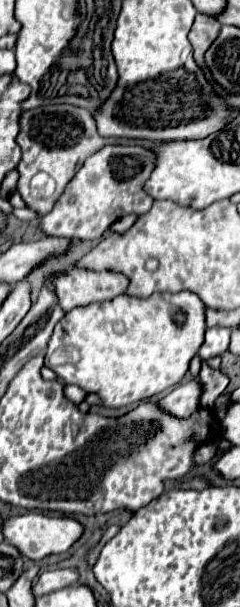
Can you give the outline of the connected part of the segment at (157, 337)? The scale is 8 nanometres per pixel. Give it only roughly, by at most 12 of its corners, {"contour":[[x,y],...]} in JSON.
{"contour":[[188,291],[68,311],[46,365],[124,407],[176,385],[206,305]]}

